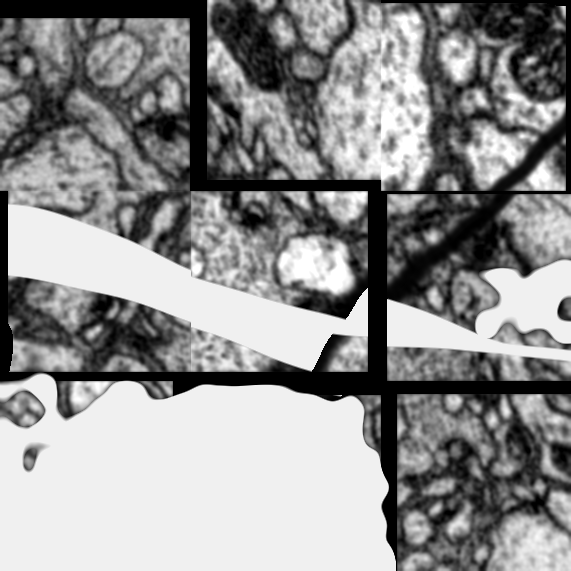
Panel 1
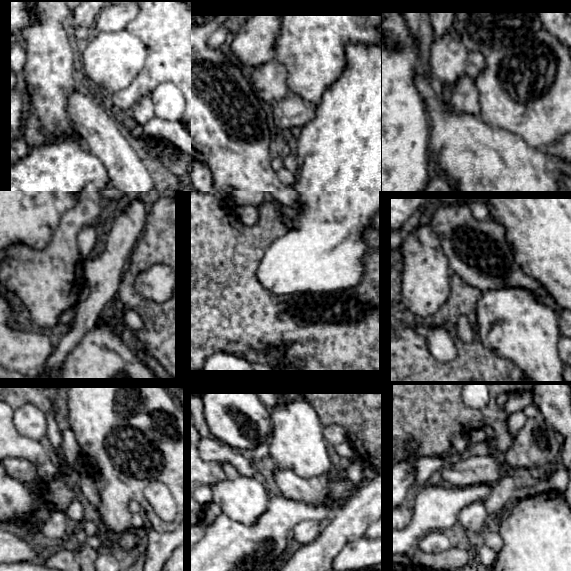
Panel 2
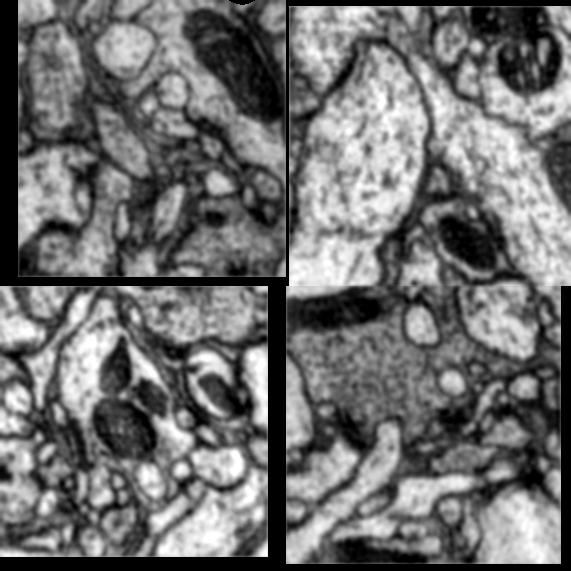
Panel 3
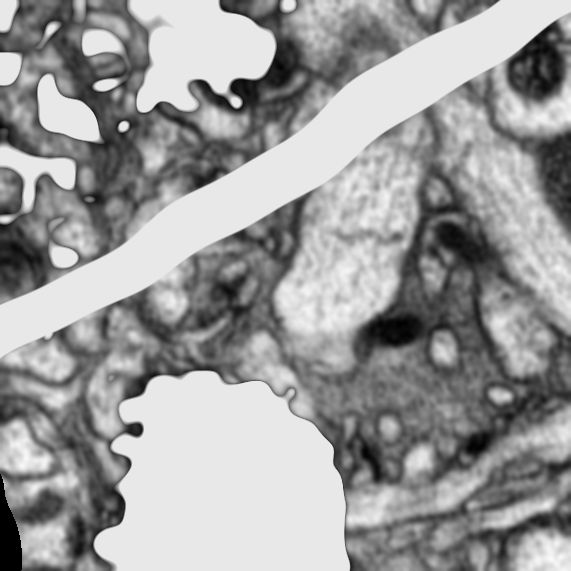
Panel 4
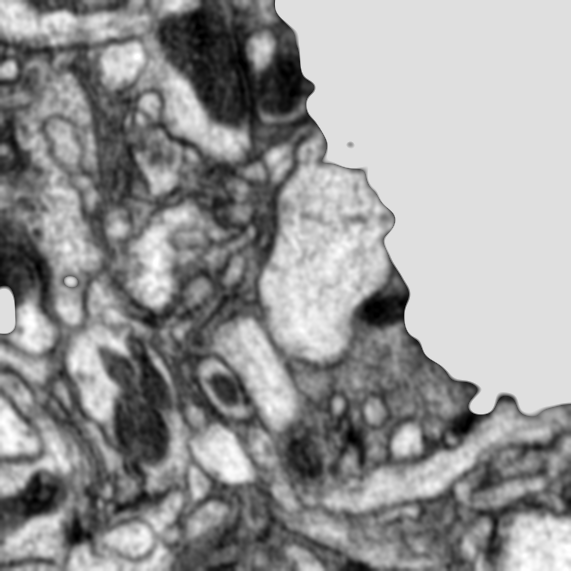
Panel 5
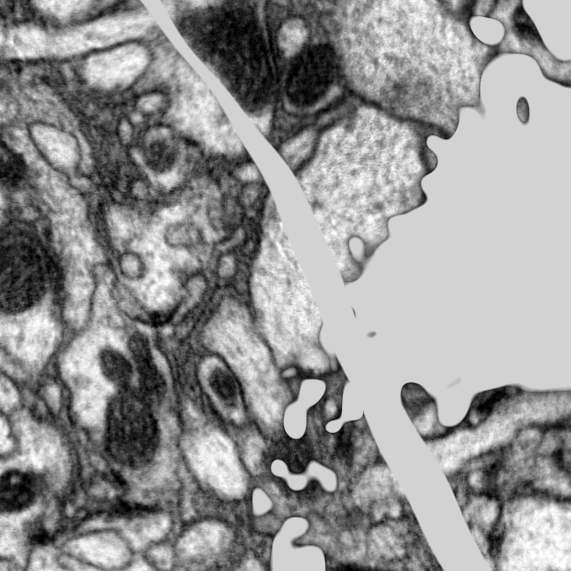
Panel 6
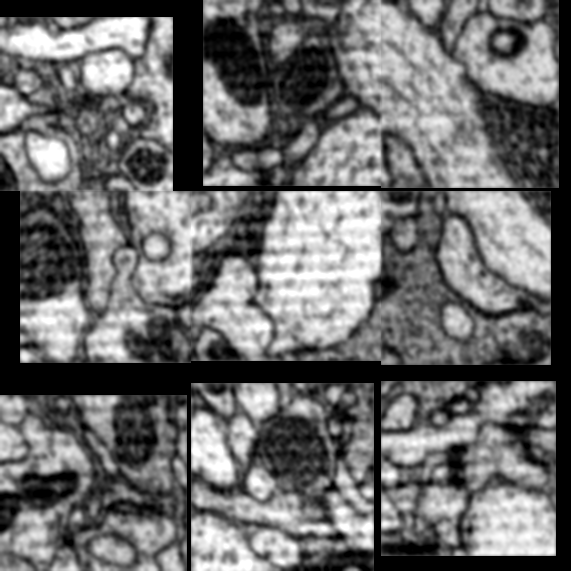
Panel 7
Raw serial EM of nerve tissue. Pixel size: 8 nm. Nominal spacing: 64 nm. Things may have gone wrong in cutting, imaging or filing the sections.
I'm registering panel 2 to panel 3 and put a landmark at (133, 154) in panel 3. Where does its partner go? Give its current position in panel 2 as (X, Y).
(126, 164)

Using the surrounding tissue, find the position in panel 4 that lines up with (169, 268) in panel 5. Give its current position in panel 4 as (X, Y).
(188, 283)

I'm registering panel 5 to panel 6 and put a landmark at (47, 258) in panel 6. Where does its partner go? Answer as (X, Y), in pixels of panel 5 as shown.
(36, 258)

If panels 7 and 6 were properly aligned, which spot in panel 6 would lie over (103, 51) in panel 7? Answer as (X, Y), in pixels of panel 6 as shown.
(113, 46)

